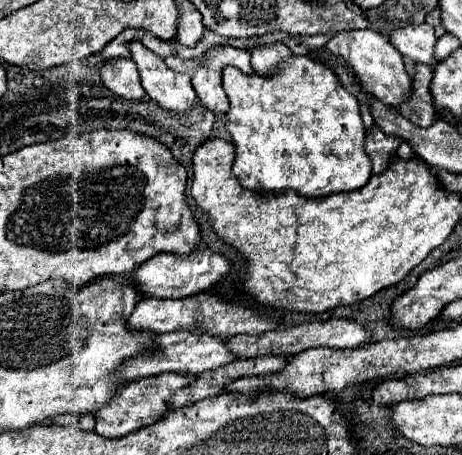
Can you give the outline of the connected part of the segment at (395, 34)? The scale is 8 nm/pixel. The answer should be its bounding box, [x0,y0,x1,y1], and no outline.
[389,23,437,77]

